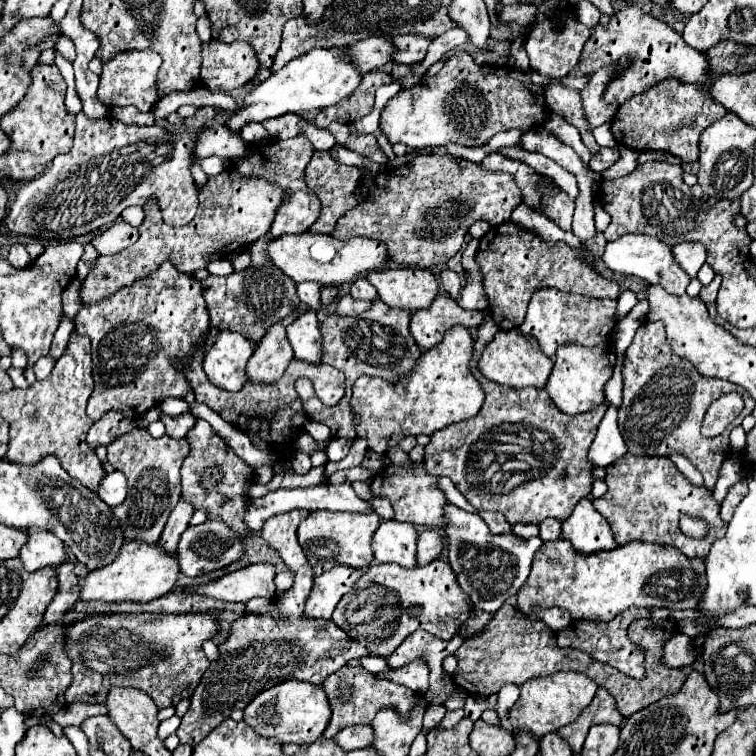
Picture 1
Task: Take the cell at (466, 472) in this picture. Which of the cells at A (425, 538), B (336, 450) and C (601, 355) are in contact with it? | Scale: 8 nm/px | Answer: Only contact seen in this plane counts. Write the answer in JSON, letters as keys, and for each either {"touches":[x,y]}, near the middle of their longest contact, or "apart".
{"A":"apart","B":"apart","C":{"touches":[566,412]}}

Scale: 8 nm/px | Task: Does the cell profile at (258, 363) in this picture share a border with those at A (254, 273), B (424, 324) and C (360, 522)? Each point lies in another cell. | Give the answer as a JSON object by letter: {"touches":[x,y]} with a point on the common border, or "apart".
{"A":{"touches":[274,324]},"B":"apart","C":"apart"}

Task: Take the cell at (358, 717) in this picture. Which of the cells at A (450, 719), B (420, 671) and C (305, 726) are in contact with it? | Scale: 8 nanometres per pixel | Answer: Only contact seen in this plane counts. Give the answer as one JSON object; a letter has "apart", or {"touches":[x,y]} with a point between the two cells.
{"A":"apart","B":{"touches":[400,684]},"C":{"touches":[329,707]}}

